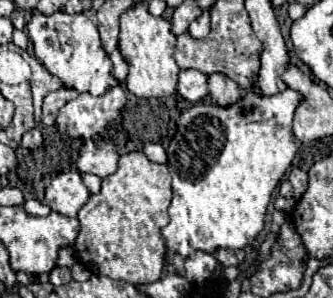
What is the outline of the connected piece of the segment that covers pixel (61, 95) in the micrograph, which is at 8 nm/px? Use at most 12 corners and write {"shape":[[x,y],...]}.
{"shape":[[58,89],[46,95],[42,123],[54,125],[58,109],[76,99],[74,89]]}

